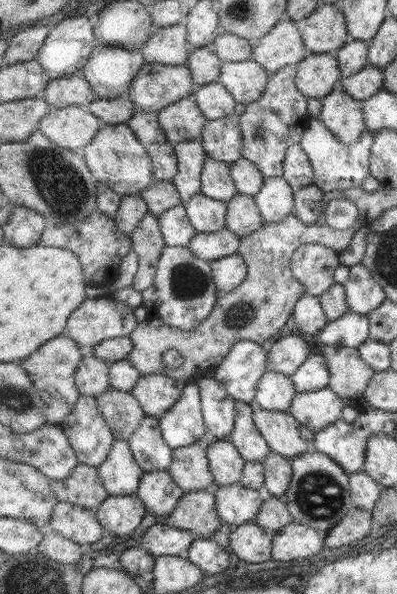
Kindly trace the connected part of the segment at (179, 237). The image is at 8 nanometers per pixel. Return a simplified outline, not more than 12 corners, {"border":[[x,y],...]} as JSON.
{"border":[[185,204],[158,217],[168,246],[189,247],[197,229]]}

